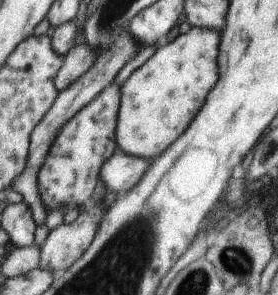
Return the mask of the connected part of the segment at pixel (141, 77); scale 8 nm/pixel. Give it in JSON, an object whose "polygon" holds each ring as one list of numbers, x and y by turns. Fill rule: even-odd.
{"polygon":[[192,27,186,33,177,34,172,42,160,46,156,53,139,67,124,84,122,92,122,109,118,124,118,145,129,154,158,159,168,151,188,130,191,122,197,118,203,106,207,104,209,95,219,84,221,66,221,32,209,30,207,27]]}

